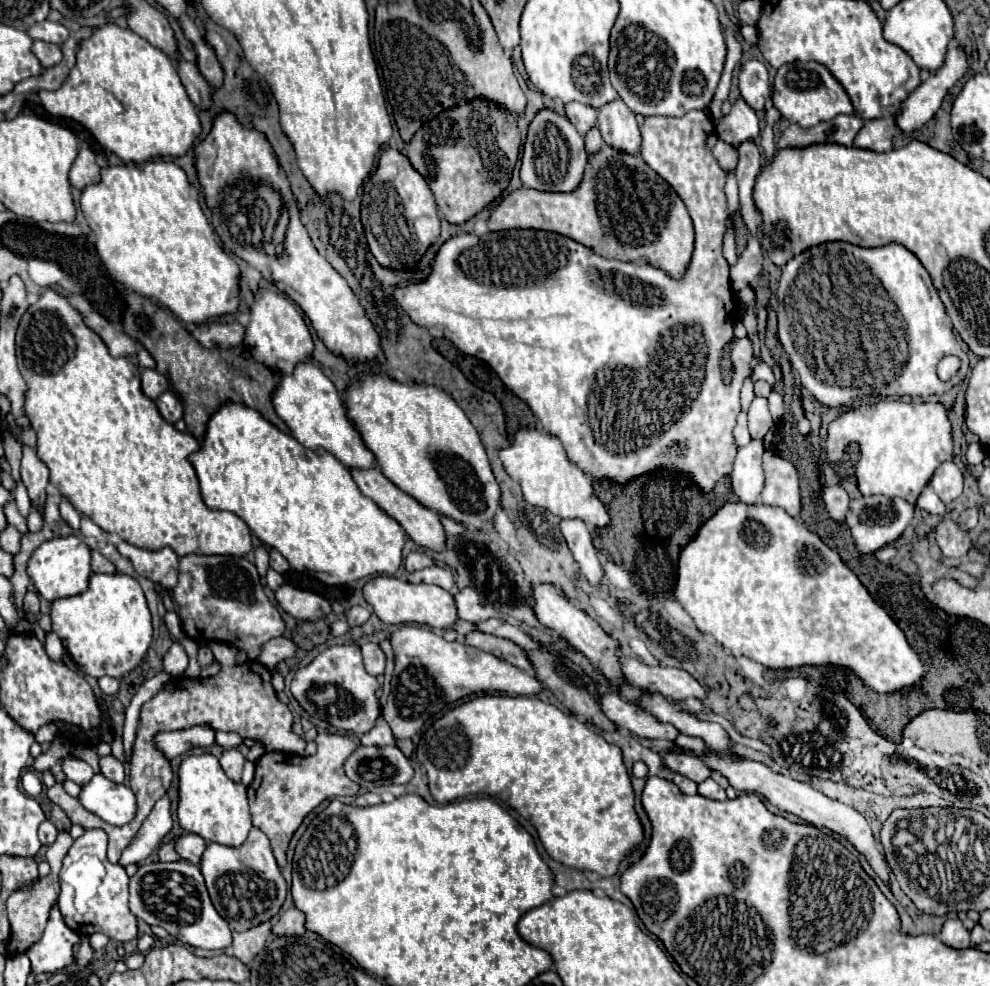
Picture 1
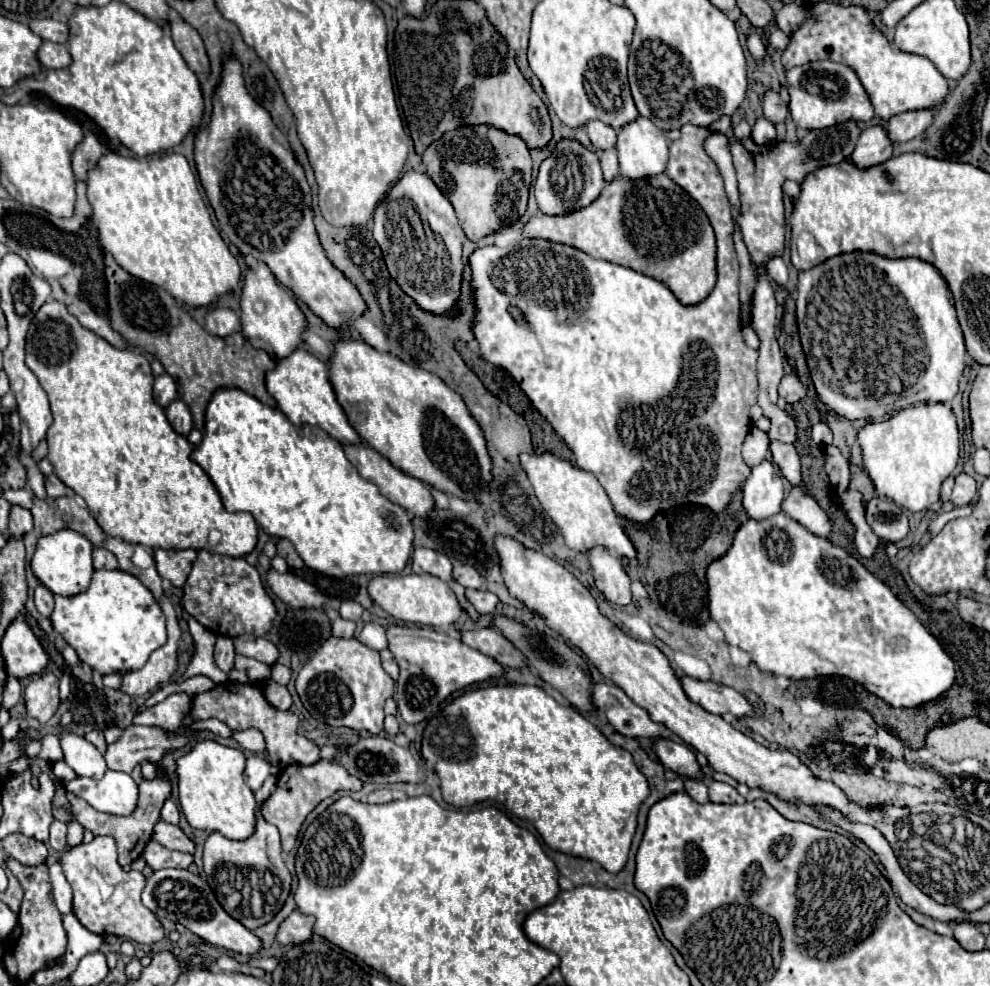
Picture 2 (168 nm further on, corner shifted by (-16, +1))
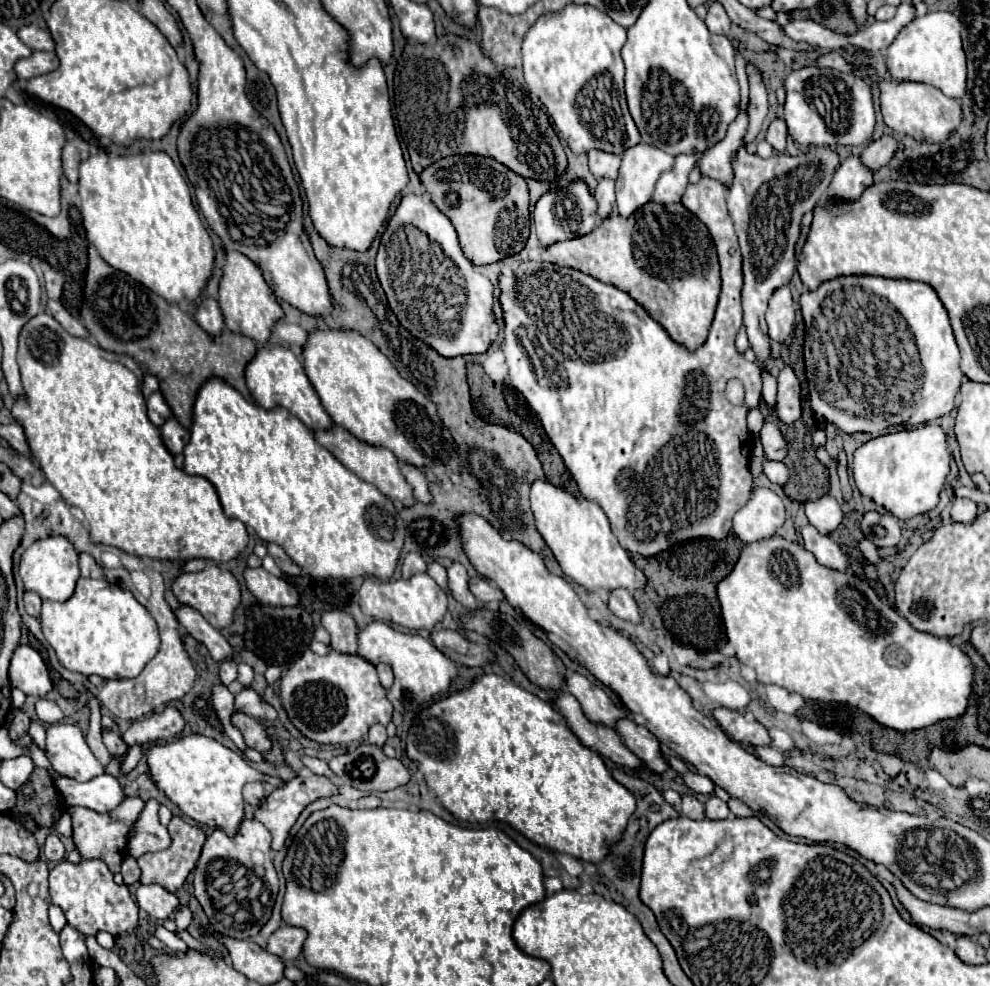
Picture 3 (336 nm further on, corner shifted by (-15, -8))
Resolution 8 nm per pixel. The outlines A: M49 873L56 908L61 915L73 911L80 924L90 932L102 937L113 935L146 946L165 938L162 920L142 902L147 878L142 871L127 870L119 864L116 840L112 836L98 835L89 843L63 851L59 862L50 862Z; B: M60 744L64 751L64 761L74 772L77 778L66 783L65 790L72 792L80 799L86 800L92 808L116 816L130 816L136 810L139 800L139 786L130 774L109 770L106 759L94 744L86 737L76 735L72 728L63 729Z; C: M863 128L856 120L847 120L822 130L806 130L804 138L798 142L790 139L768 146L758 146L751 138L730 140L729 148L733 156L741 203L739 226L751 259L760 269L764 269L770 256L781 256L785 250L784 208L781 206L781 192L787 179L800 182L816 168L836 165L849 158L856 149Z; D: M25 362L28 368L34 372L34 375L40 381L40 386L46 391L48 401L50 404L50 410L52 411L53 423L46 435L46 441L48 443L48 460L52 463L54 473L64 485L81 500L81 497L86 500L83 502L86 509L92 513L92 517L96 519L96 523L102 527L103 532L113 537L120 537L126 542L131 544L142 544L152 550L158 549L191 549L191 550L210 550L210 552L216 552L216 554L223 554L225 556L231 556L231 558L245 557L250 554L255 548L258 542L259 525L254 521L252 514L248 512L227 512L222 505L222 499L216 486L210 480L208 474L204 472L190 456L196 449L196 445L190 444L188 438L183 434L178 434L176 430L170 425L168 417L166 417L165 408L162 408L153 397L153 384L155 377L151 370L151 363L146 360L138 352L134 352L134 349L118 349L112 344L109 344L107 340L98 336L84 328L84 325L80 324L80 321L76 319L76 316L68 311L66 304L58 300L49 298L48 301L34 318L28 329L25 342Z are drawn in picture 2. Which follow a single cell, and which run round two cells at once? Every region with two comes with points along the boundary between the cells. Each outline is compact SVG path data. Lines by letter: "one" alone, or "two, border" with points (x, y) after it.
A: two, border (59, 862), (63, 875), (72, 890), (73, 910)
B: two, border (108, 770), (99, 779), (82, 775), (77, 776)
C: one
D: one

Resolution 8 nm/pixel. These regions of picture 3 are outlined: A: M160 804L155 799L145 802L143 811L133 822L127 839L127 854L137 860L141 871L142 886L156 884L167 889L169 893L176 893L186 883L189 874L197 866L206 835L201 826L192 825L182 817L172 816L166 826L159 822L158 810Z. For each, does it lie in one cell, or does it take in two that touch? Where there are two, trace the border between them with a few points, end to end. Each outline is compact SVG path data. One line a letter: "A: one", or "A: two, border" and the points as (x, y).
A: two, border (166, 826), (166, 831), (170, 836), (170, 843), (165, 848), (145, 852), (135, 859)

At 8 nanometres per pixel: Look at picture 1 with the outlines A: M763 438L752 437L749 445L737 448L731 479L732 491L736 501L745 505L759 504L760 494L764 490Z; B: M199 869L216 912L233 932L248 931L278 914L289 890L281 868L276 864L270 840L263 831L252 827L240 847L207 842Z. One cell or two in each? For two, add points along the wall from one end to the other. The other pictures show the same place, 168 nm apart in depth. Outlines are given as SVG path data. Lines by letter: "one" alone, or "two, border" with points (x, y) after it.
A: one
B: one

